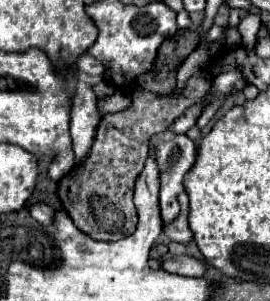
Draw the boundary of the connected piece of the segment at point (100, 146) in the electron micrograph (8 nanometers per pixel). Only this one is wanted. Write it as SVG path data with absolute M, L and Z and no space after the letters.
M197 71L177 95L155 95L143 87L137 87L133 91L131 107L101 117L89 157L59 181L61 203L85 235L95 241L119 241L135 231L137 211L133 205L133 187L147 161L149 139L155 133L167 131L169 125L183 115L185 109L197 103L209 87L211 77L207 71Z

